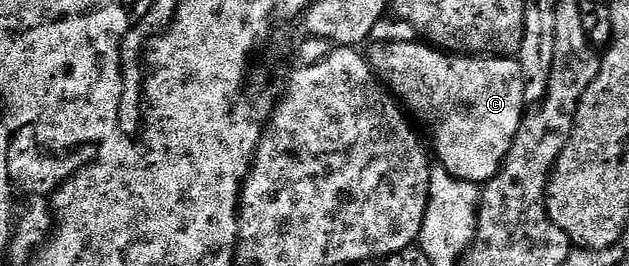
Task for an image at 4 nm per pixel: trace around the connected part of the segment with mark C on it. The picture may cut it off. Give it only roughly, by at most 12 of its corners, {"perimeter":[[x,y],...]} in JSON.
{"perimeter":[[426,42],[369,52],[431,128],[438,163],[482,186],[523,127],[515,58]]}

